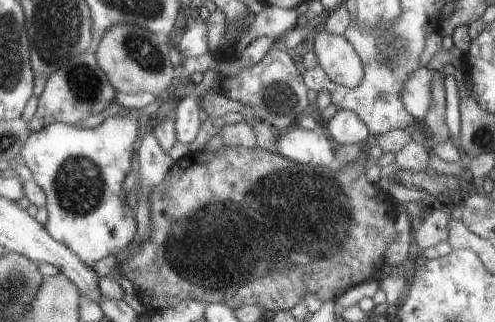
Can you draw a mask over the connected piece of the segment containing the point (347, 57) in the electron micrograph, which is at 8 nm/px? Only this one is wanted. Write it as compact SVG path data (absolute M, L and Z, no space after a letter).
M322 30L312 37L312 53L318 61L318 68L326 74L326 77L337 85L355 87L362 78L362 65L349 41L344 36L327 33Z

